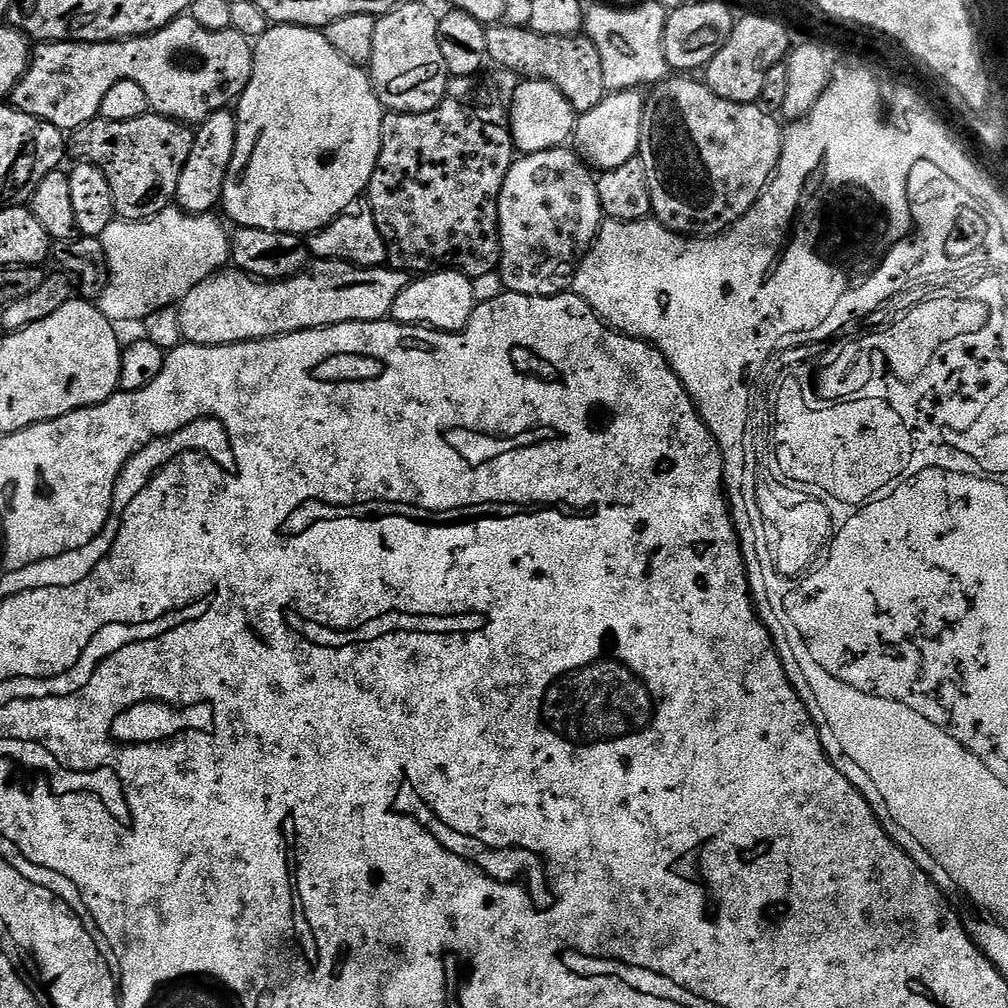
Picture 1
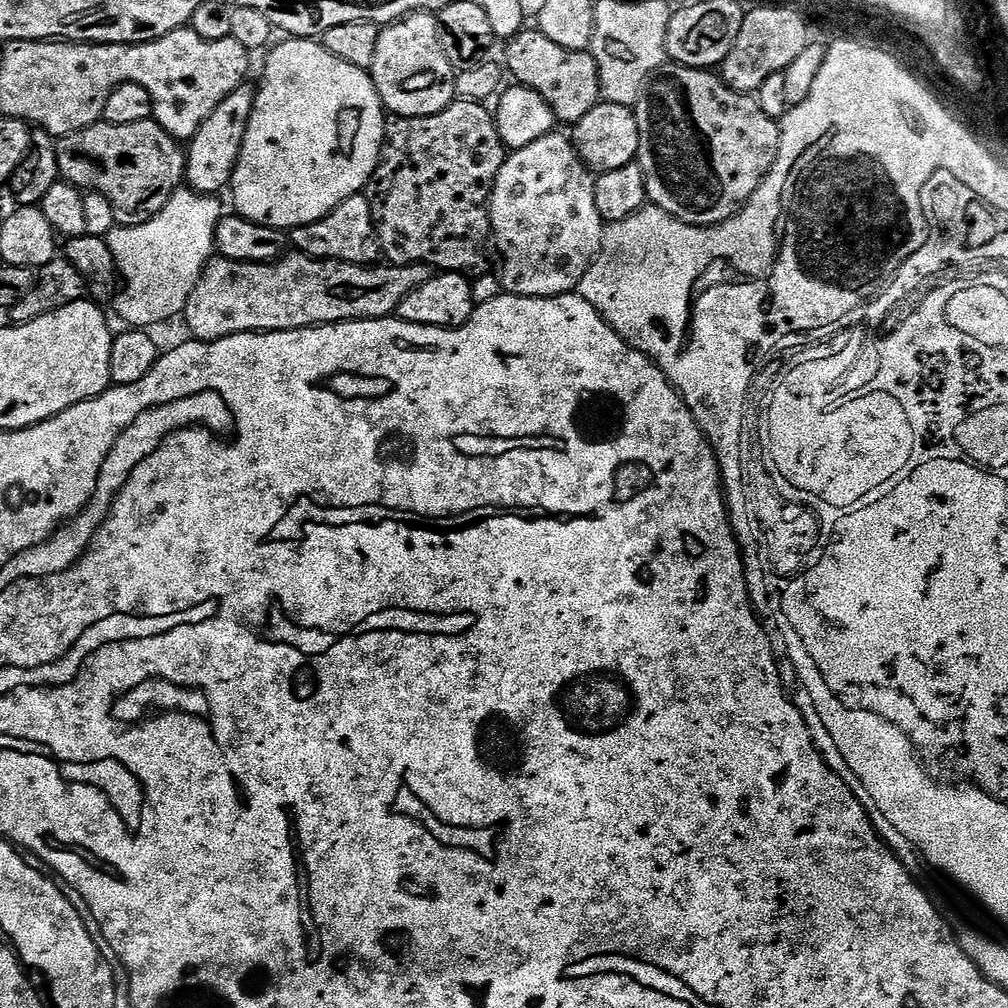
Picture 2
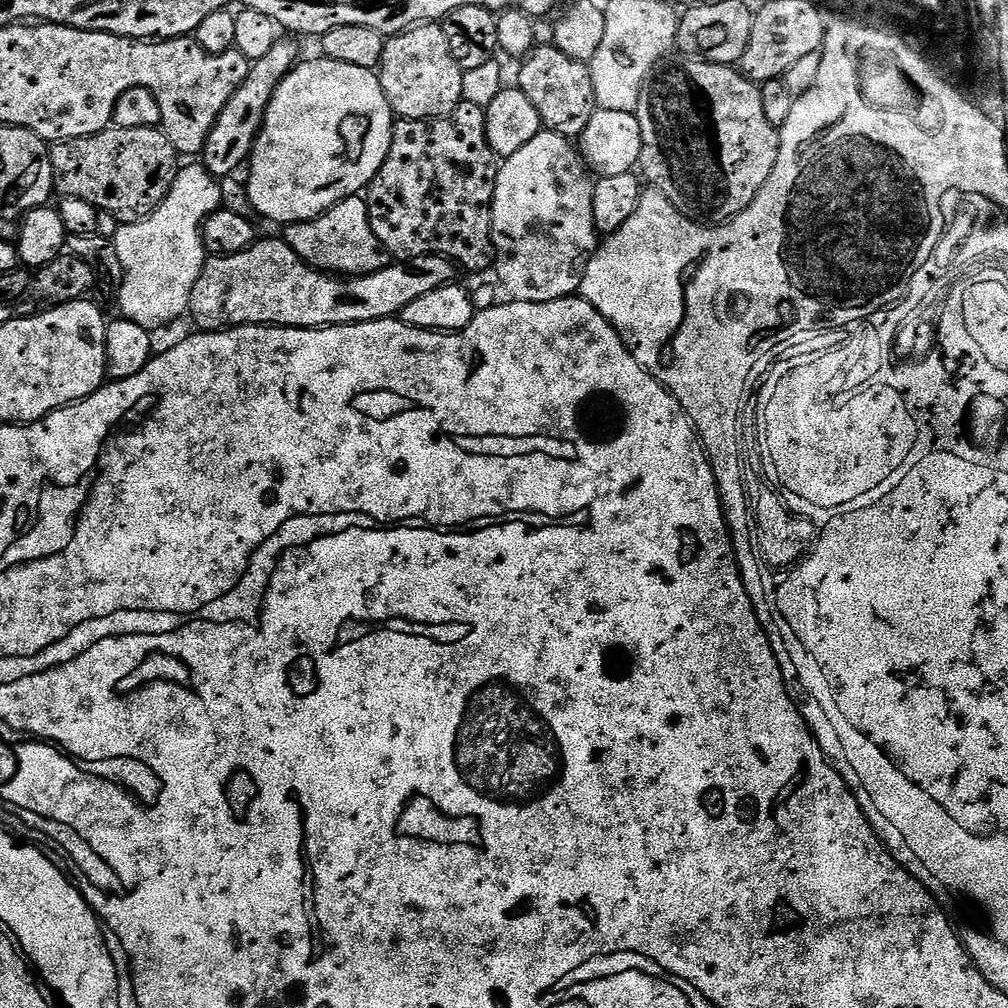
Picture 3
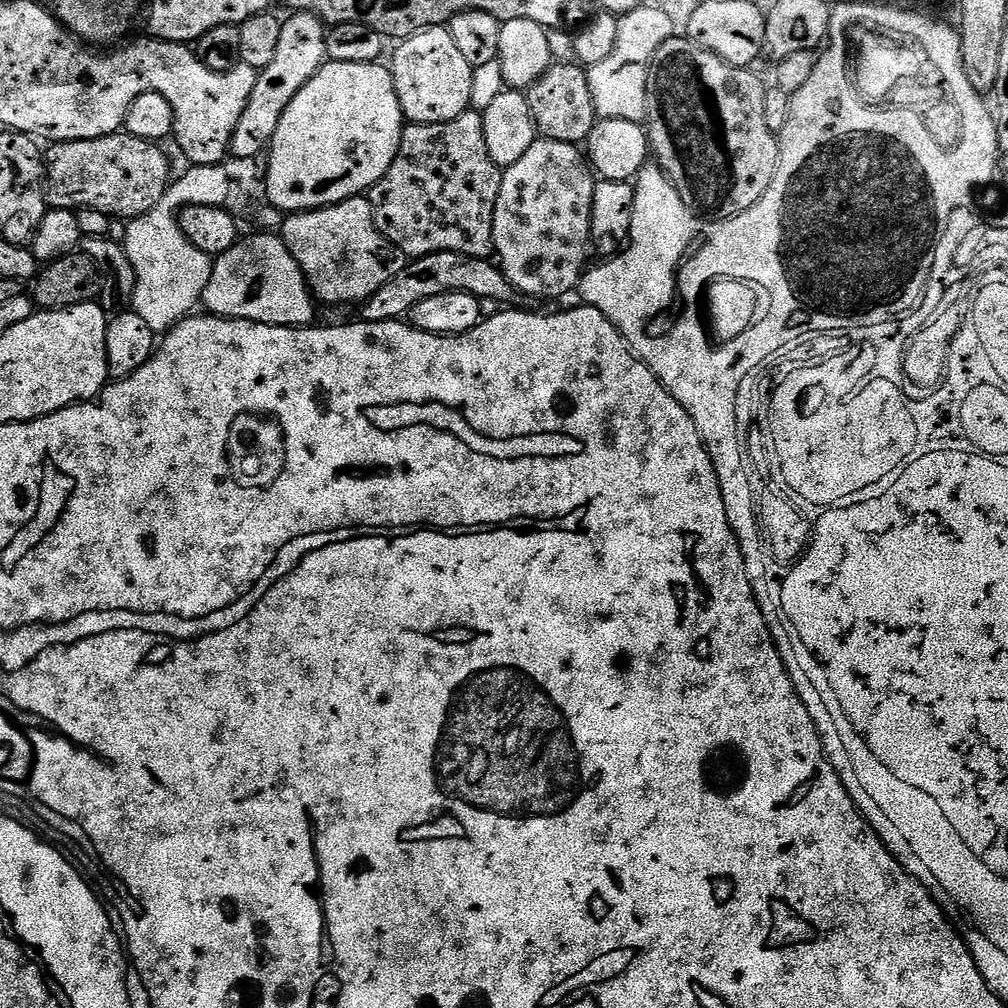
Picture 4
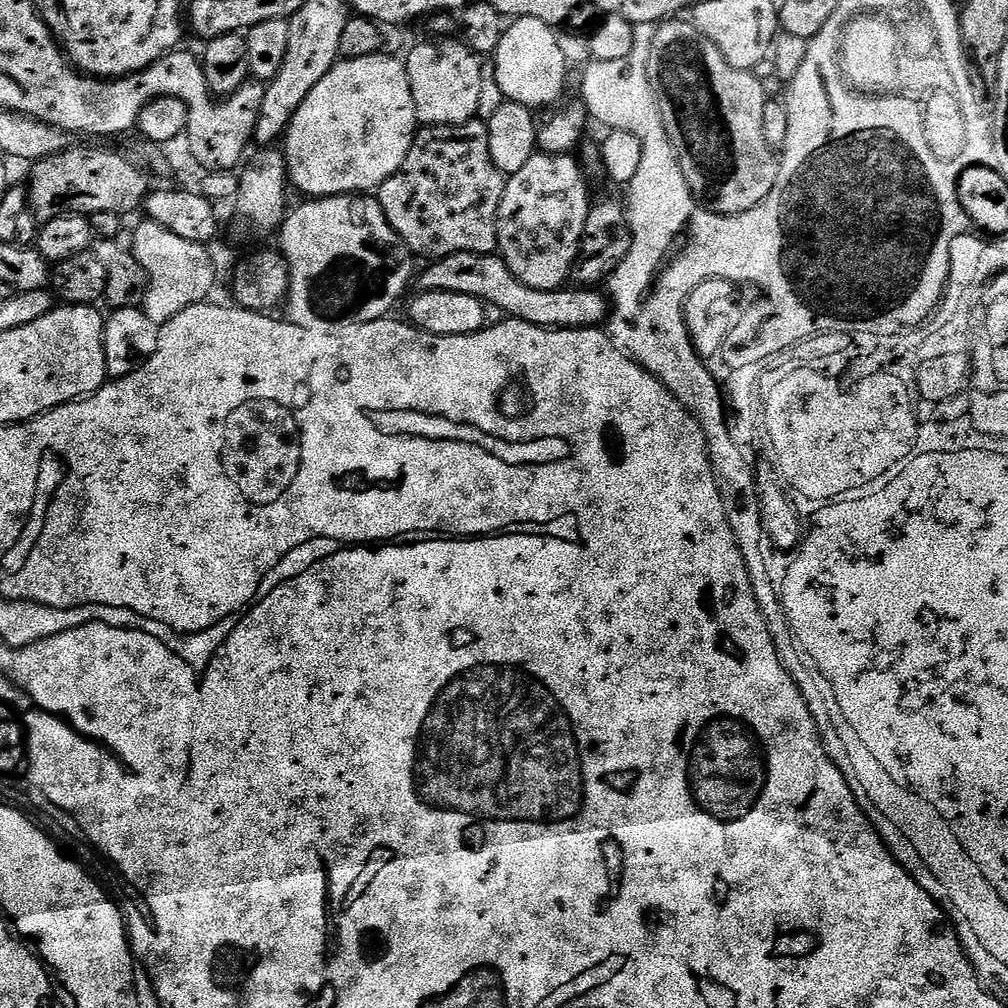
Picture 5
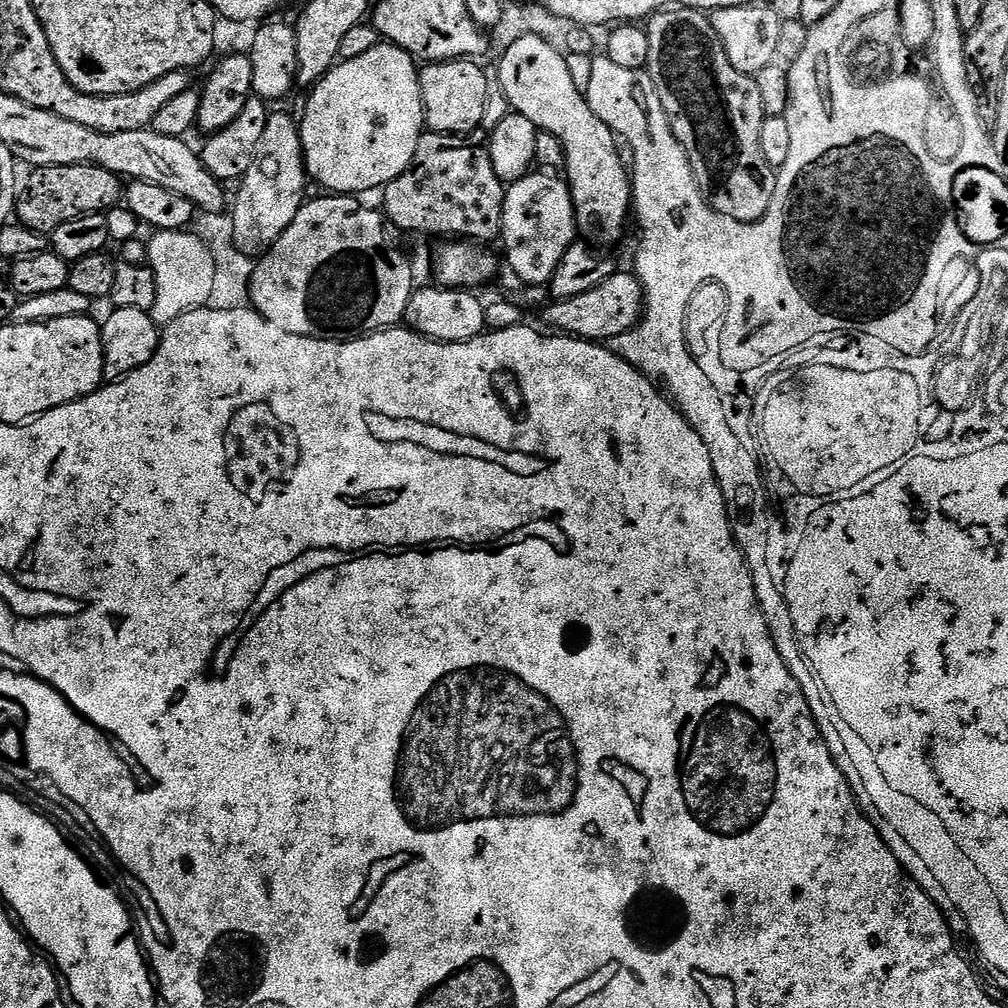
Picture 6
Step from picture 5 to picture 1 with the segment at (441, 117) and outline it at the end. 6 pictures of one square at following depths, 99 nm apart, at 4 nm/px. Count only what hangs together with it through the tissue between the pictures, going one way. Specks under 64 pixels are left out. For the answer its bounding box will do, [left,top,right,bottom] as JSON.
[370,2,450,112]

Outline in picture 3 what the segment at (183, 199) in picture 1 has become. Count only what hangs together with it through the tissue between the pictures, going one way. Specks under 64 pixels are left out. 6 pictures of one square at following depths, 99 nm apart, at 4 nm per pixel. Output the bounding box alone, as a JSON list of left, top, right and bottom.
[202,38,301,178]

